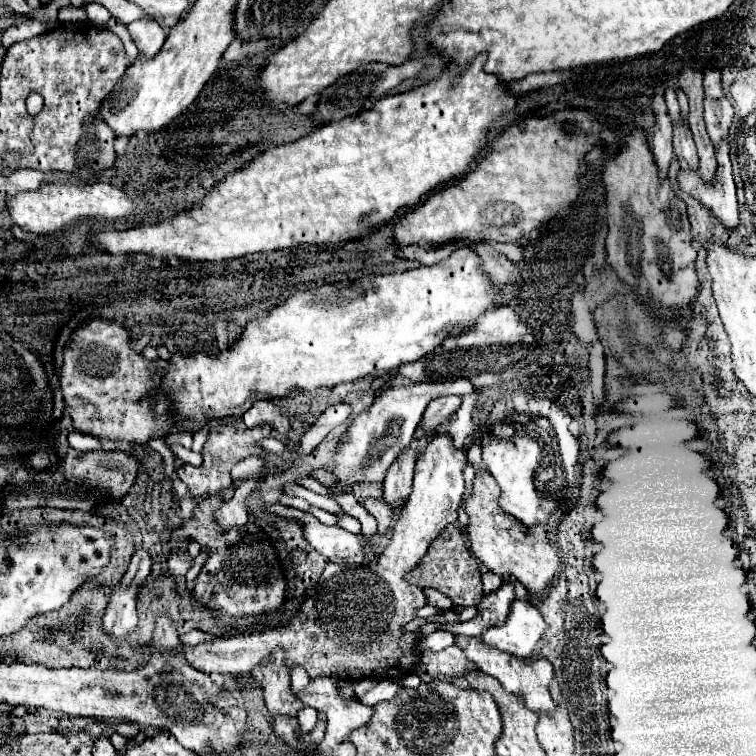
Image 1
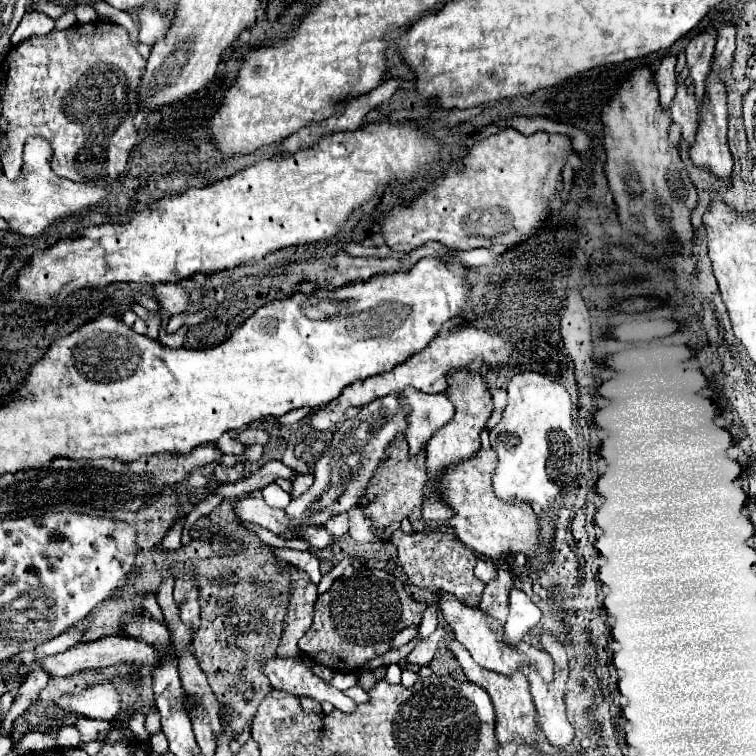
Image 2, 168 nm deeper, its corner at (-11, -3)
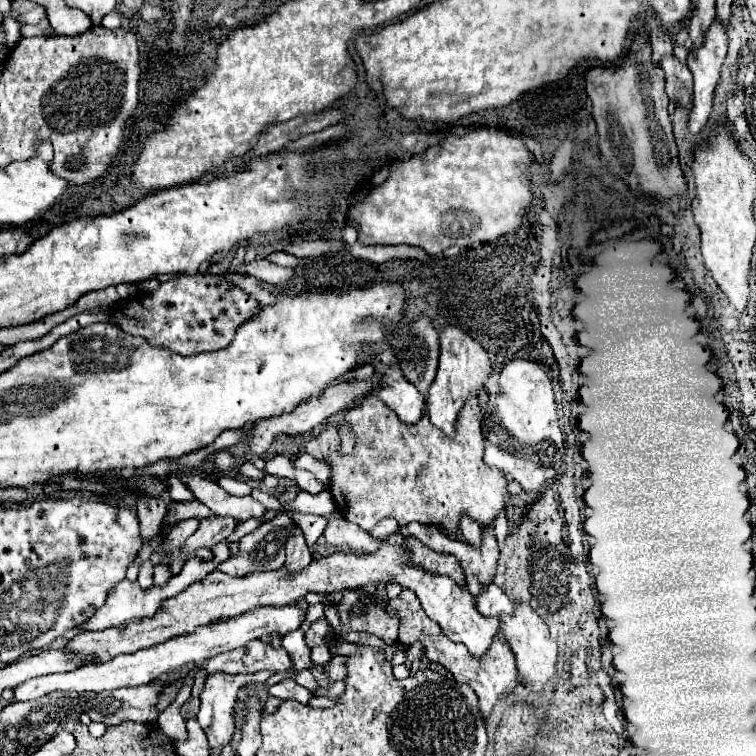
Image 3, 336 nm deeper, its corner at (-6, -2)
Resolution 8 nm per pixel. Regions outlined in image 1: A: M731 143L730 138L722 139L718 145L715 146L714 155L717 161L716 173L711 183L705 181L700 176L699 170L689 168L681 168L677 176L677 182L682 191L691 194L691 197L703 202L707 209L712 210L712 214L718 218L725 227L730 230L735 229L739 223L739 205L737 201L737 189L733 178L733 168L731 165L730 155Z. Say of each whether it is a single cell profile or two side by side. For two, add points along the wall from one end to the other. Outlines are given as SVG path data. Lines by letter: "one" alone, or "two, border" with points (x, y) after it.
A: one

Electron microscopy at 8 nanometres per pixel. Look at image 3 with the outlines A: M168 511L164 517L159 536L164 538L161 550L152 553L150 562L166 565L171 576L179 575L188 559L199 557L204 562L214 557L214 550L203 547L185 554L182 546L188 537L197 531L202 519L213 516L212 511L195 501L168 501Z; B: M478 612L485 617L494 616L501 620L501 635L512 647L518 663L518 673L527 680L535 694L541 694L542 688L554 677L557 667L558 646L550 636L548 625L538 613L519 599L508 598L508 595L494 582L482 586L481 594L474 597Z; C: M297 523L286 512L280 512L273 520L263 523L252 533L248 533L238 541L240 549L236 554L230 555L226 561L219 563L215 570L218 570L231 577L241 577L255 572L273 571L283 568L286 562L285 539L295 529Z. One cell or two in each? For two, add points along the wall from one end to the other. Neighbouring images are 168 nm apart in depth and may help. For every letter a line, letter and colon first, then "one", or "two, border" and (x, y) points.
A: two, border (200, 520), (195, 516), (180, 520), (168, 530), (164, 537)
B: two, border (513, 599), (513, 610), (510, 613), (501, 613), (498, 616)
C: one

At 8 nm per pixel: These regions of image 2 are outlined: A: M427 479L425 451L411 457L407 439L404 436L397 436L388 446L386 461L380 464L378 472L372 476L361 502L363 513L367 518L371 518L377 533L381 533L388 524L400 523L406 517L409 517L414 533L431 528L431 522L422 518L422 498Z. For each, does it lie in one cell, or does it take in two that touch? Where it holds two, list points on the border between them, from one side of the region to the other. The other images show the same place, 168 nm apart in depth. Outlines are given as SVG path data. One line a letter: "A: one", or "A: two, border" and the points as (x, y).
A: one

